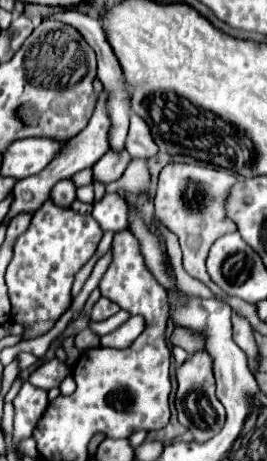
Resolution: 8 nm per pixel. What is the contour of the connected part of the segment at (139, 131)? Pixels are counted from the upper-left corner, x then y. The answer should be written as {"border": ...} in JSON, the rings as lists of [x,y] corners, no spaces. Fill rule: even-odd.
{"border":[[[132,113],[132,117],[130,117],[126,149],[134,159],[136,157],[144,157],[144,159],[152,157],[158,151],[158,145],[152,141],[152,133],[150,133],[148,125],[144,125],[144,119],[136,117],[136,113]]]}

